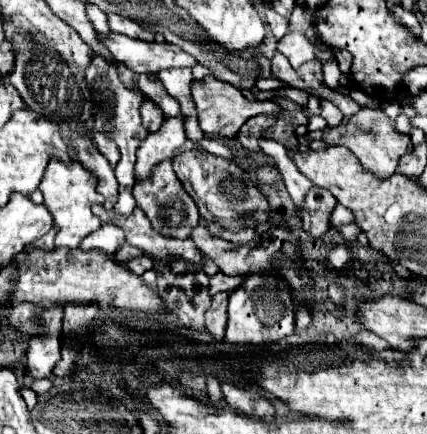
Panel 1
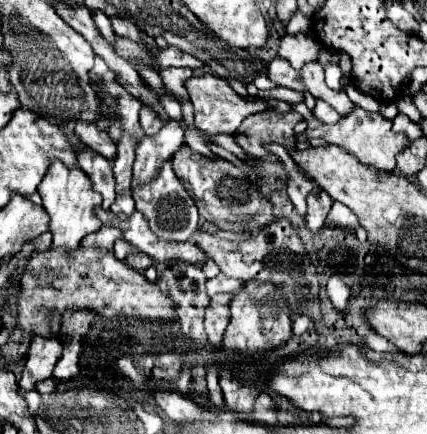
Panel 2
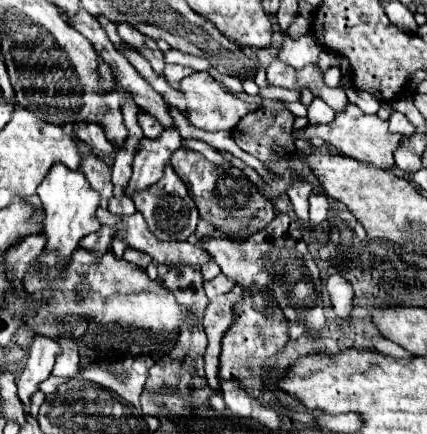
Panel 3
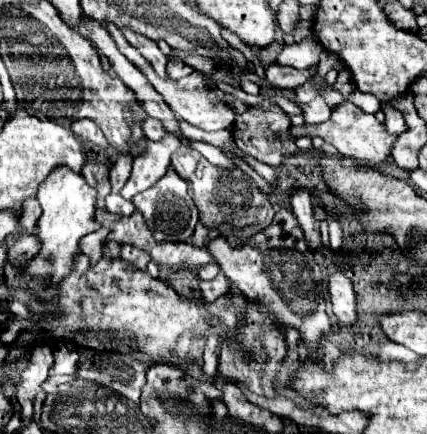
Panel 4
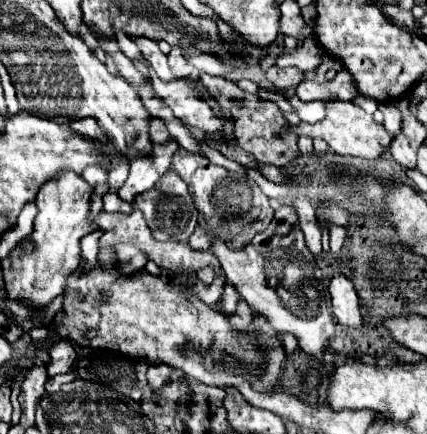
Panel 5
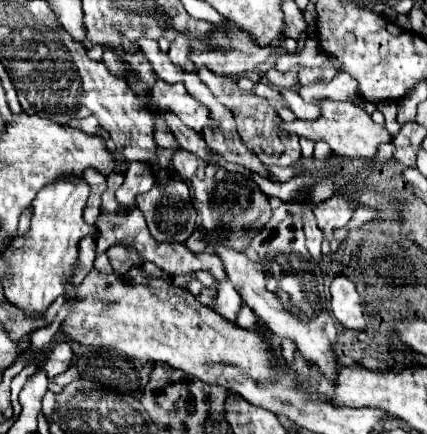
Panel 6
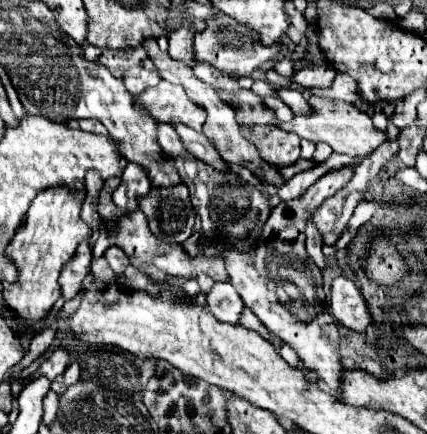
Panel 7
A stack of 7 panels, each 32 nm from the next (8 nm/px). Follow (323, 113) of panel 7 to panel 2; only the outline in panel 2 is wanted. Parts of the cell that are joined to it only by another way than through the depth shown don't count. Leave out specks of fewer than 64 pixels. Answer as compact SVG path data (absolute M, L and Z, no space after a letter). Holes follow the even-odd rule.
M358 106L350 114L342 116L336 124L322 124L314 130L306 130L306 138L322 138L328 144L344 148L348 154L356 156L362 164L376 166L378 170L386 172L392 172L396 168L396 152L400 152L408 144L408 138L404 134L392 134L390 120L384 120L378 112L368 114Z

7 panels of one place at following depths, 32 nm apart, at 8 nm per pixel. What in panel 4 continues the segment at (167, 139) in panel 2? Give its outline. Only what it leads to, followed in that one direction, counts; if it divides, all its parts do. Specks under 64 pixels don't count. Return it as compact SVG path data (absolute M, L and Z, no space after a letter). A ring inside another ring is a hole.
M166 134L162 142L148 142L146 150L134 158L132 174L126 186L120 190L122 198L132 200L134 194L148 190L152 184L156 184L156 180L160 180L168 170L170 156L178 146L180 146L180 140L176 140L176 136L170 136L170 134Z

